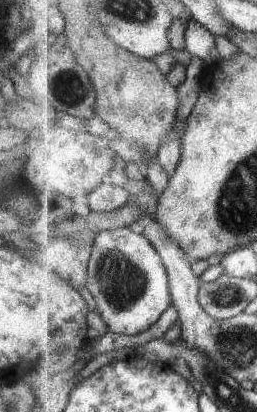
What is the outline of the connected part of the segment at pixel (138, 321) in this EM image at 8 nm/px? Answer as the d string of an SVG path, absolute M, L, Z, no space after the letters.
M117 228L99 232L94 239L93 255L88 267L86 287L95 299L101 317L107 322L111 332L136 336L153 327L162 318L165 310L171 306L170 275L162 254L155 249L145 234L134 233L129 228Z

